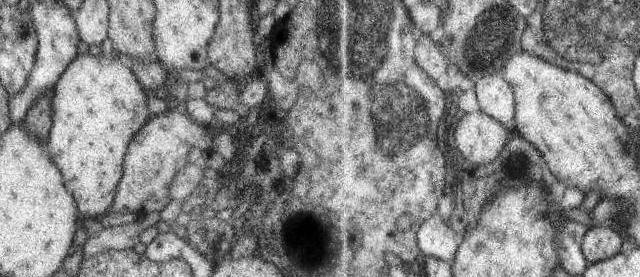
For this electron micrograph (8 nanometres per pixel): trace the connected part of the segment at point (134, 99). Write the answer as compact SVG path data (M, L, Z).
M77 54L69 62L51 90L51 129L45 150L51 162L61 172L62 182L77 206L77 213L84 218L99 219L105 215L115 197L116 187L122 176L123 162L131 138L146 124L149 110L147 98L137 78L121 58L110 55L91 56Z

